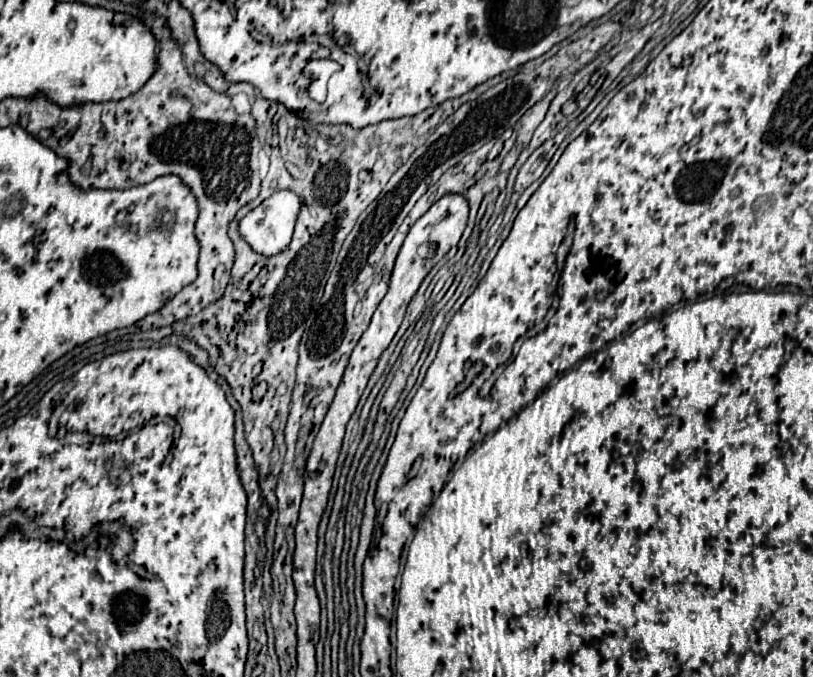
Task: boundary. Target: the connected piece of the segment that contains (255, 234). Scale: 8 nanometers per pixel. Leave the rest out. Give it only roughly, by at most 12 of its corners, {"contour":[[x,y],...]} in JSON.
{"contour":[[279,190],[237,226],[261,256],[281,254],[293,238],[301,200]]}

